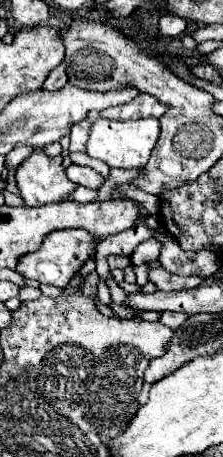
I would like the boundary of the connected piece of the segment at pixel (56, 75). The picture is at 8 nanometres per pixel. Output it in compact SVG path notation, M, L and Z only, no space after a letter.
M60 64L58 68L54 68L52 72L50 72L50 76L46 78L46 82L44 82L44 90L46 92L52 92L52 90L56 90L56 88L62 88L64 84L66 84L66 64Z

